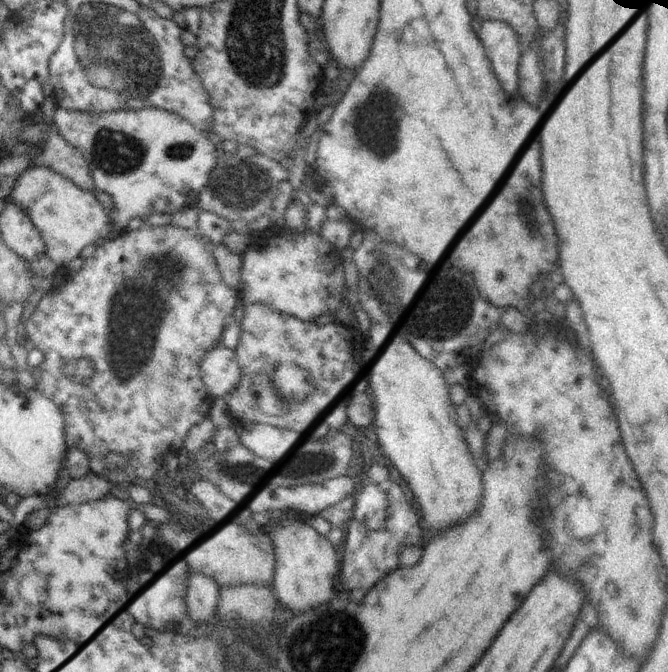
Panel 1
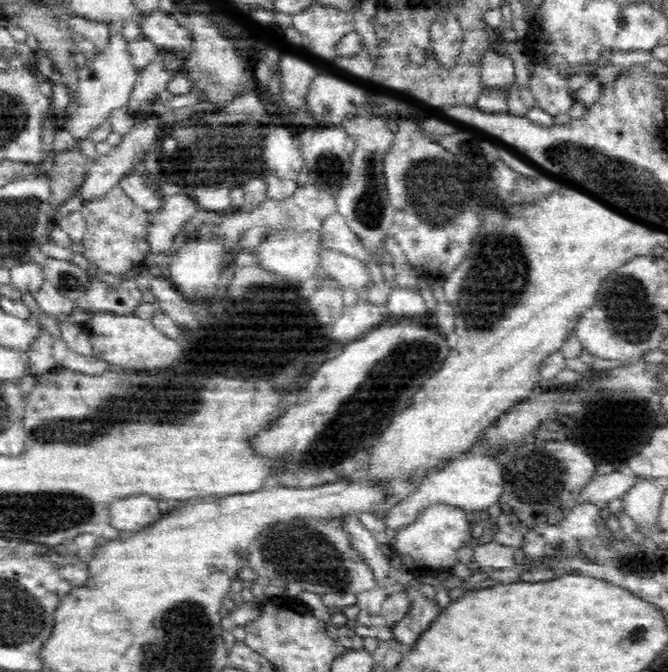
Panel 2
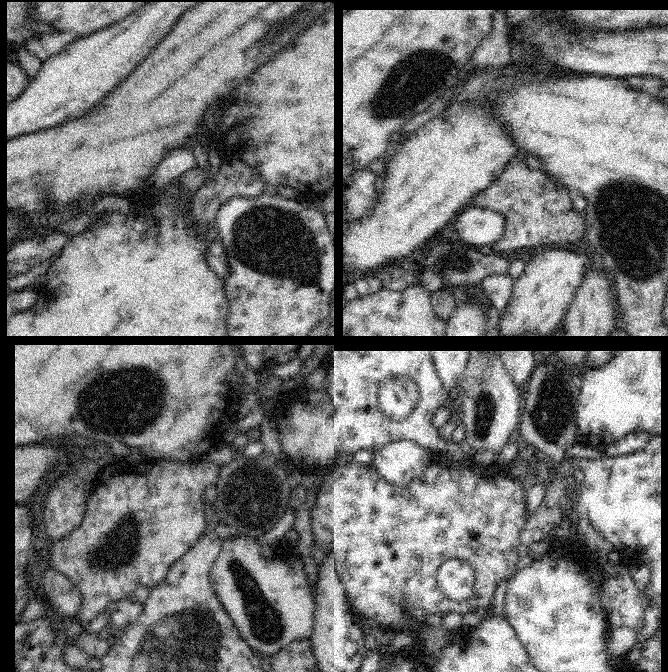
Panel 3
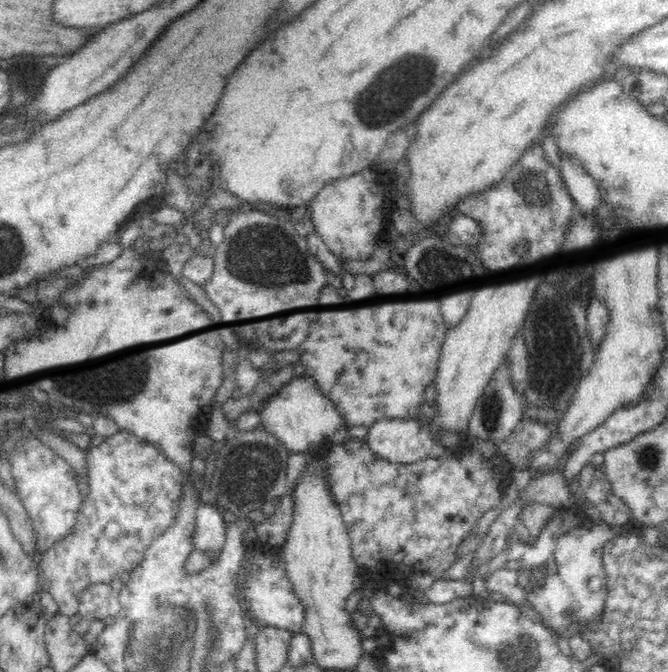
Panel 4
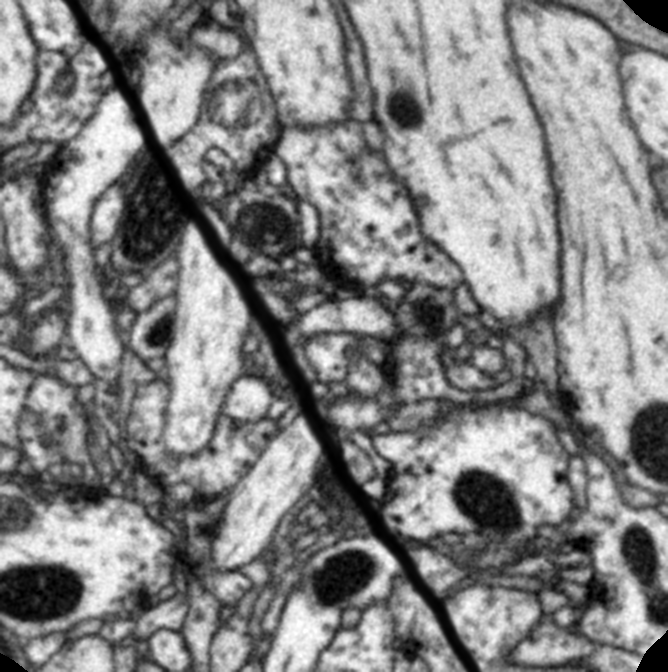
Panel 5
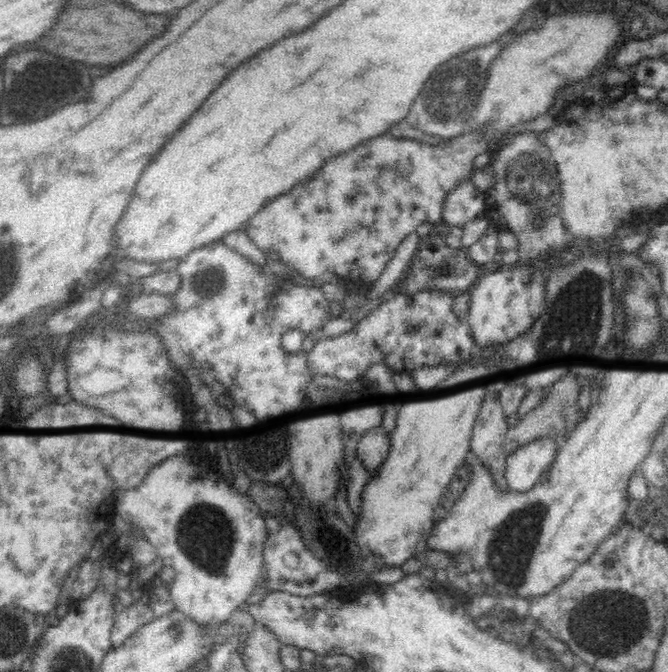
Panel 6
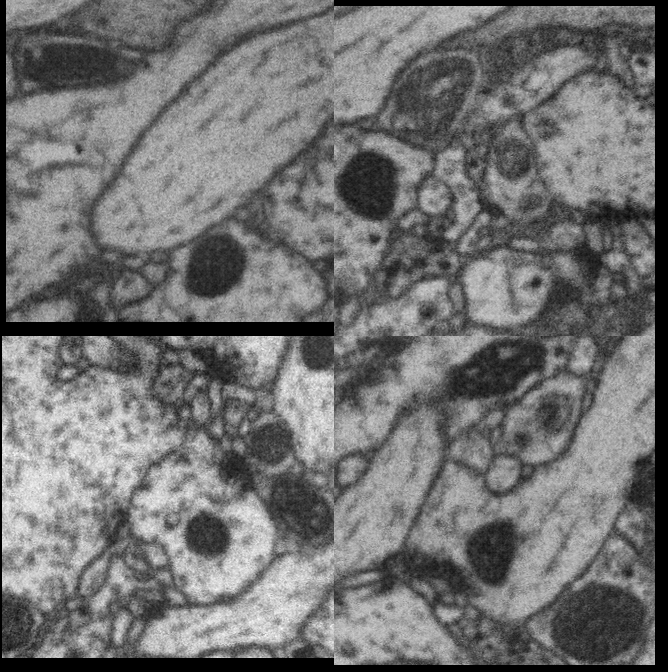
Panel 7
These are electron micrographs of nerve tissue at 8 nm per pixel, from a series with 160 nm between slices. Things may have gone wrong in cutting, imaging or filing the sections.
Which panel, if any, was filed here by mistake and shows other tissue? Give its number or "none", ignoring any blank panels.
2

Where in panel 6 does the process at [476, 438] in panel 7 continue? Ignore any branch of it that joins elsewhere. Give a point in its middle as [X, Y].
[490, 430]

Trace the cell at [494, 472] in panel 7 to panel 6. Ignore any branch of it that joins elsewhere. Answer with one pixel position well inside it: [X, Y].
[524, 468]

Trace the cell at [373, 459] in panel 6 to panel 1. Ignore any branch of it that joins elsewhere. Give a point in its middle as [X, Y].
[219, 370]

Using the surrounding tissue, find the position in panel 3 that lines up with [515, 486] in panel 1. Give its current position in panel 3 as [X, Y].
[407, 110]

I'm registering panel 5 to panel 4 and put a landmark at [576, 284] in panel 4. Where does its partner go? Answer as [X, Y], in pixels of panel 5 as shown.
[149, 176]

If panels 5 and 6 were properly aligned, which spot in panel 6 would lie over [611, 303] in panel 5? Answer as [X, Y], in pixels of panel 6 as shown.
[109, 167]

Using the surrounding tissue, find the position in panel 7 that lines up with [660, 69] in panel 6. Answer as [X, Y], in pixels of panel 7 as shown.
[646, 65]

